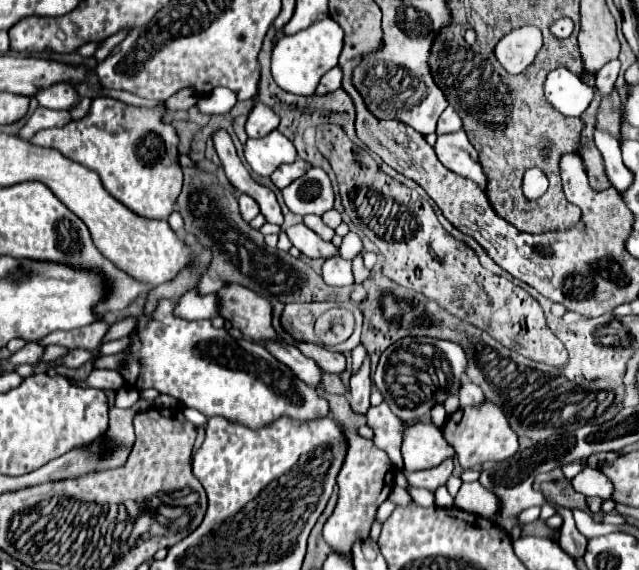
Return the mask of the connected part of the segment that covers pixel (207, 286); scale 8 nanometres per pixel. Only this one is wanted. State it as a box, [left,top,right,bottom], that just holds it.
[197,273,227,293]

